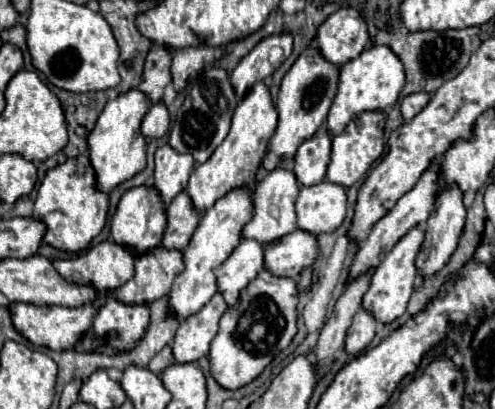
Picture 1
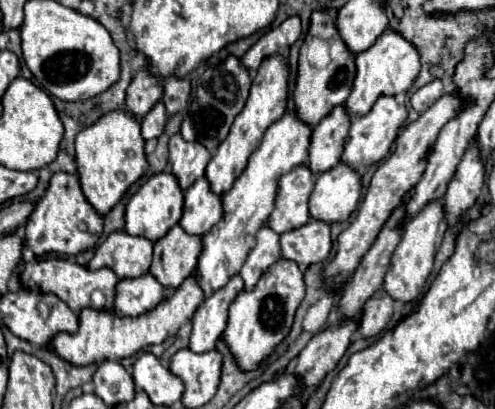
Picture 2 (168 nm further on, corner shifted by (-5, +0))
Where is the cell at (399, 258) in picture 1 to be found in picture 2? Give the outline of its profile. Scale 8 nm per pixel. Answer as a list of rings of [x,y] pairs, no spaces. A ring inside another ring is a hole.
[[[436,200],[436,202],[430,202],[414,220],[410,220],[404,226],[402,240],[392,254],[392,262],[384,278],[384,292],[392,300],[400,300],[408,304],[420,296],[426,284],[426,278],[434,266],[434,242],[438,238],[438,228],[440,228],[442,218],[444,218],[444,210],[442,210],[442,204]]]

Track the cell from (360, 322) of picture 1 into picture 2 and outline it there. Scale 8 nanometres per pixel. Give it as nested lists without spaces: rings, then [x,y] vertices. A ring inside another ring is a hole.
[[[378,290],[366,304],[360,316],[360,324],[358,324],[358,332],[364,338],[372,338],[376,334],[380,334],[386,324],[392,318],[392,308],[394,302],[392,298],[388,298],[388,294],[384,294],[384,290]]]

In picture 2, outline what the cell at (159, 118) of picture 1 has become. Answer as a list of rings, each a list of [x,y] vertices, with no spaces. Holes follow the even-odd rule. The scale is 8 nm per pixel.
[[[158,102],[144,118],[142,118],[142,136],[144,140],[150,140],[150,138],[158,138],[164,134],[164,128],[166,128],[166,108],[162,102]]]

